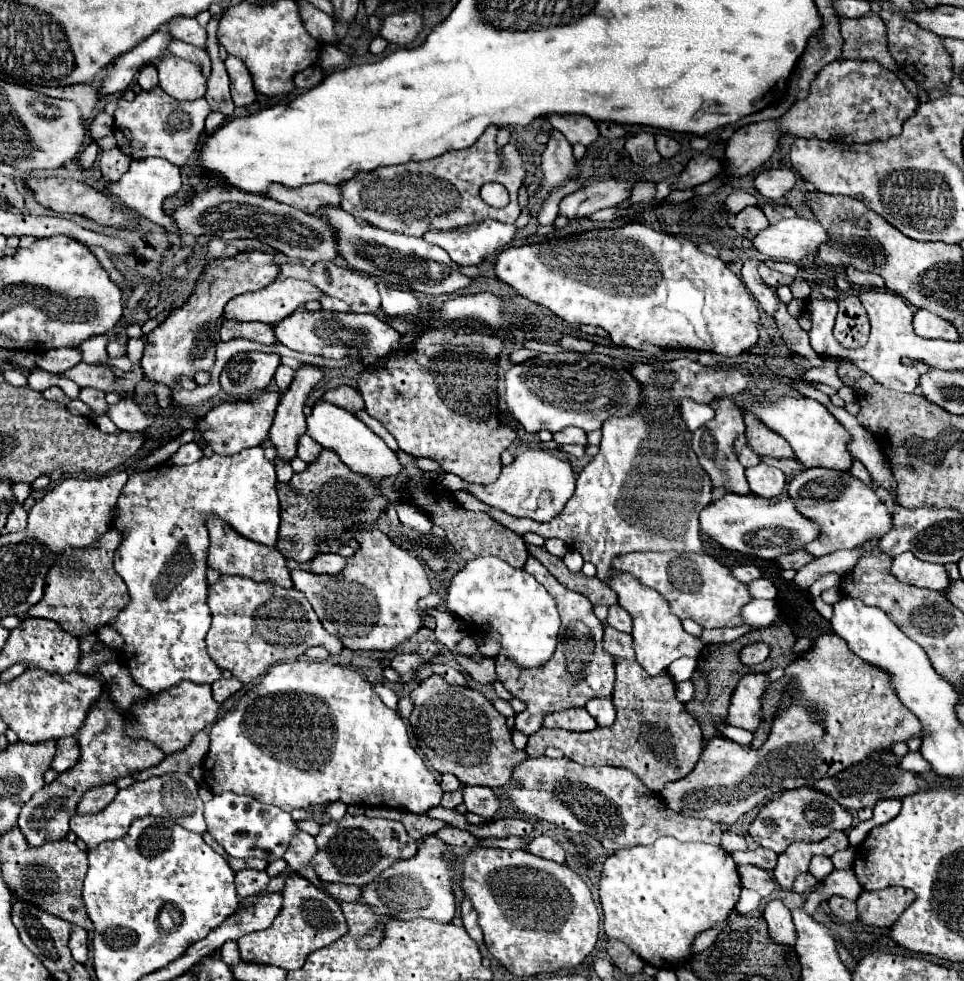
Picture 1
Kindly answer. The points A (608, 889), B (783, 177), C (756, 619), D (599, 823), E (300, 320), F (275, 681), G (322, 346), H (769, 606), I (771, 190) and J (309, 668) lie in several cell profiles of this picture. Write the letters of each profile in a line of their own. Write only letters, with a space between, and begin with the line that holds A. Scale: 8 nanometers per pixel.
A
B I
C H
D
E G
F J

